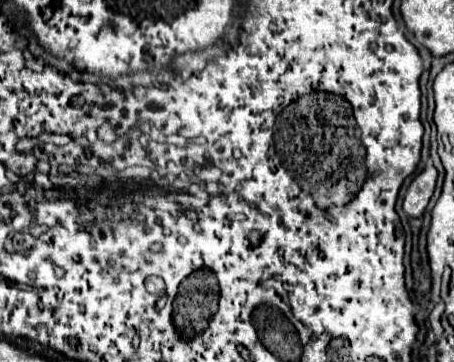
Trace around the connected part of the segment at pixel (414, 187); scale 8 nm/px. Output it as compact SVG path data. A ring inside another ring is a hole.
M428 163L410 183L402 209L406 215L410 217L420 217L434 193L434 185L436 185L436 169L432 163Z

